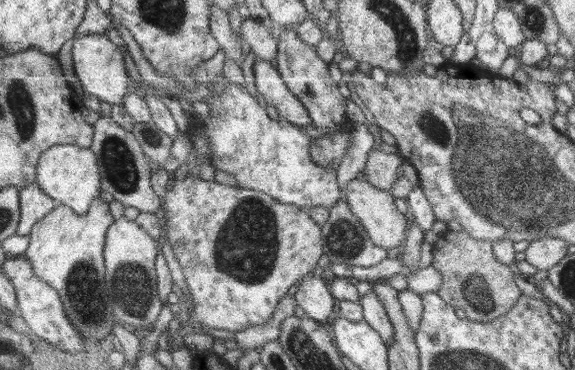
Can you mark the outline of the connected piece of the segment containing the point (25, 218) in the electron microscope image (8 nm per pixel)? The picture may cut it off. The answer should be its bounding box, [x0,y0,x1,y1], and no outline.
[16,182,58,236]

